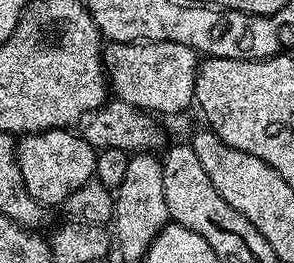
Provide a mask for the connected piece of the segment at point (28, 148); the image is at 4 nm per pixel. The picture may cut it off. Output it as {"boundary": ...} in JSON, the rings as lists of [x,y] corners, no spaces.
{"boundary":[[[69,128],[49,129],[43,133],[27,133],[17,142],[16,152],[20,175],[24,179],[26,190],[44,207],[61,206],[68,199],[68,195],[76,191],[76,187],[84,187],[84,183],[88,183],[95,176],[96,150],[94,146],[86,142],[85,136],[78,134],[77,137]]]}

